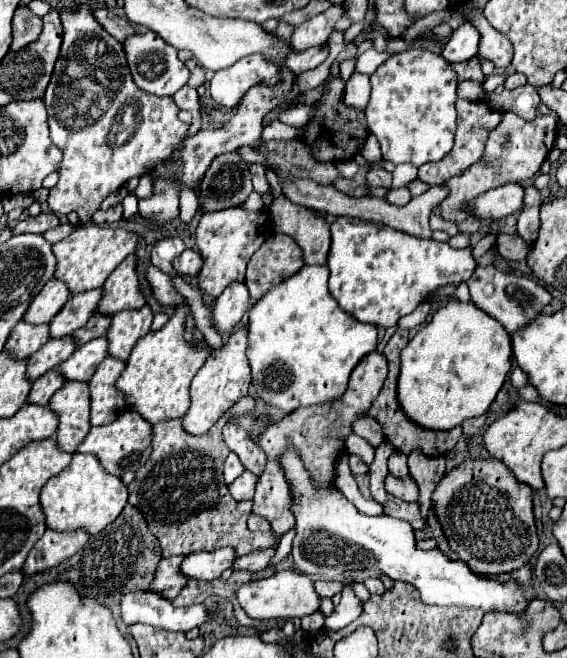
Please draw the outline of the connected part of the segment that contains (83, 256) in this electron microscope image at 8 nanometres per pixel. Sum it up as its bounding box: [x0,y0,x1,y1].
[52,226,138,294]

